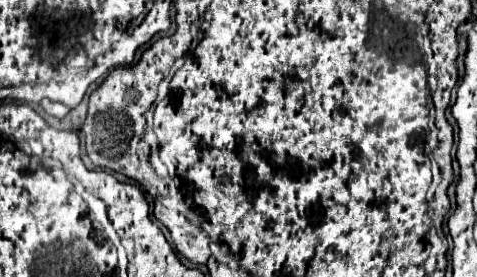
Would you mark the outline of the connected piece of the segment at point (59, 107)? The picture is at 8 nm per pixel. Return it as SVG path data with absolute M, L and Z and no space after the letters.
M49 99L41 101L41 105L43 105L43 109L45 109L49 115L55 115L55 117L65 117L65 115L71 111L67 105L63 105L63 103L53 103L53 101L49 101Z

